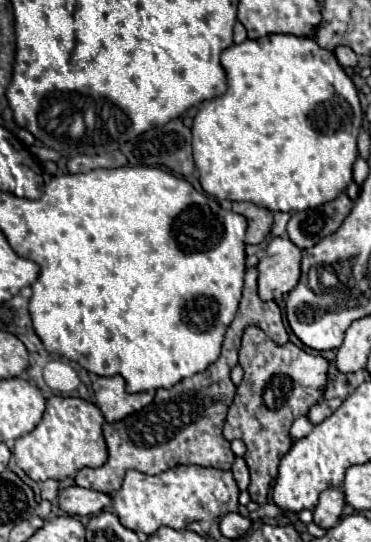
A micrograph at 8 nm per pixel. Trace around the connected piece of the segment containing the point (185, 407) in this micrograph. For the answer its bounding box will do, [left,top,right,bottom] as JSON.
[74,267,288,493]

